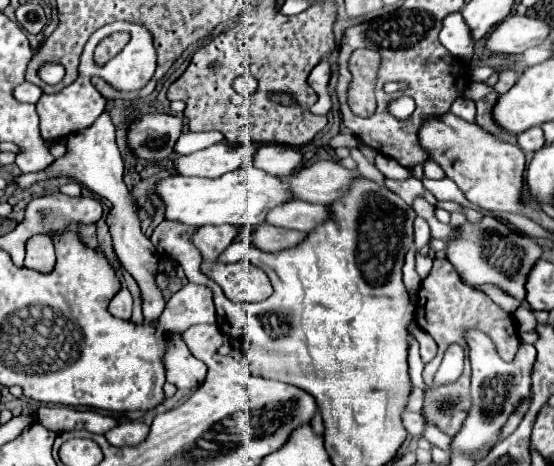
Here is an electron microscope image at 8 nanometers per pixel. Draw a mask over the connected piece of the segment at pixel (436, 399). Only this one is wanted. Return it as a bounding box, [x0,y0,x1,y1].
[424,359,470,435]

